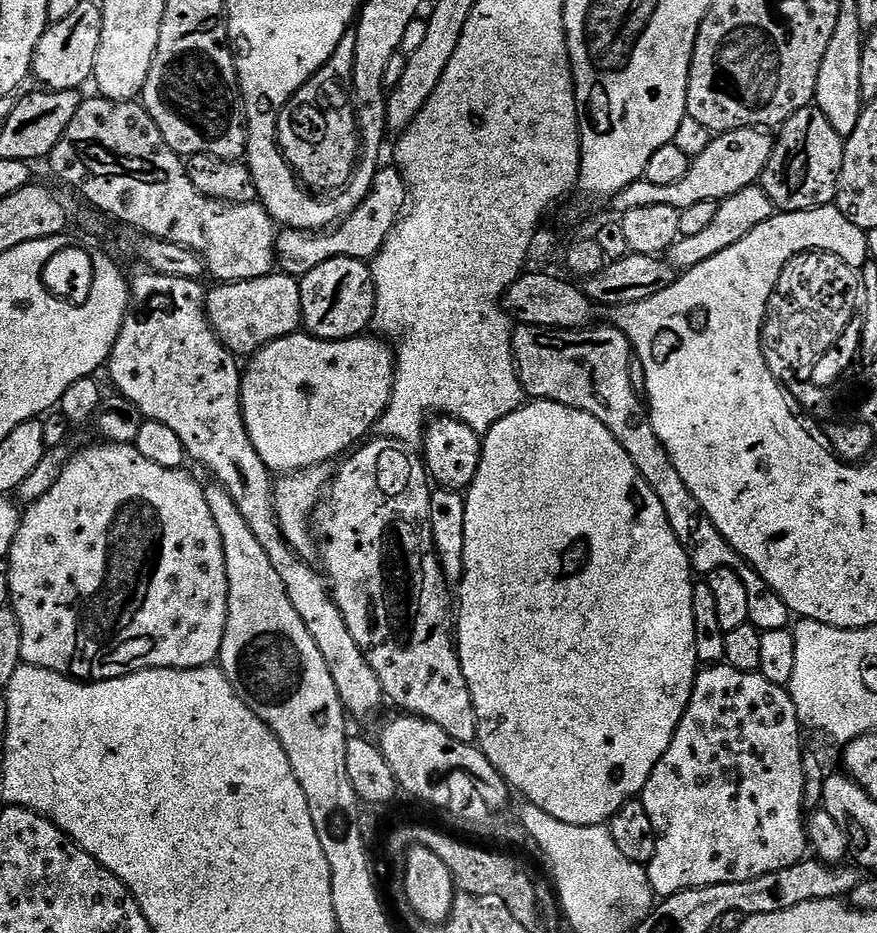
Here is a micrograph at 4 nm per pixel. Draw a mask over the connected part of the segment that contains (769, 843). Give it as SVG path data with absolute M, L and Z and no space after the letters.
M726 662L705 667L697 675L696 685L692 688L692 701L684 711L682 722L666 754L662 754L658 766L654 766L642 793L646 814L650 814L650 822L654 822L654 830L658 838L658 850L654 850L654 858L646 866L646 879L657 897L673 896L691 888L705 888L730 882L750 882L754 878L762 878L762 874L774 874L774 870L794 866L805 859L810 845L806 831L804 775L802 774L804 752L802 747L800 748L800 732L802 733L802 725L792 701L791 691L787 687L770 682L759 672L734 670Z

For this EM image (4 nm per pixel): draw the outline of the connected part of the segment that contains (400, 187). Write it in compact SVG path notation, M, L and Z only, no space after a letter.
M379 169L372 180L371 190L363 197L360 206L352 211L330 231L321 234L291 233L290 244L277 253L277 267L287 276L303 278L323 262L334 257L350 257L365 262L375 259L399 223L400 210L407 207L410 190L399 169Z

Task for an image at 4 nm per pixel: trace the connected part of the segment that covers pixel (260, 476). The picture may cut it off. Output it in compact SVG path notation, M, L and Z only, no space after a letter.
M147 270L141 273L131 277L128 316L106 365L116 392L130 401L144 420L170 426L182 438L185 453L205 464L212 471L211 479L234 498L242 518L254 530L254 538L270 554L270 563L278 570L294 610L302 614L310 638L318 642L318 650L322 650L322 658L330 666L330 678L338 686L349 717L364 720L374 715L386 704L378 674L370 670L370 662L366 662L358 642L354 642L354 634L350 634L321 575L319 578L304 561L307 559L286 543L276 523L274 476L258 458L240 408L242 368L236 365L237 357L220 341L208 321L205 285L199 280L166 278Z

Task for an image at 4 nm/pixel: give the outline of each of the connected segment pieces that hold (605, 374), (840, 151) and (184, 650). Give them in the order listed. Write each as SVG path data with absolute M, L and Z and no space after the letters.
M611 326L592 327L596 328L589 332L517 327L512 334L512 355L516 358L516 370L520 373L520 387L532 400L553 400L562 406L570 406L598 418L598 422L602 422L602 426L614 434L622 450L630 454L634 466L654 490L658 502L662 502L662 510L674 534L688 550L693 569L701 574L707 574L714 568L734 570L750 597L748 623L761 632L788 628L790 613L786 602L782 602L780 595L769 588L755 568L725 542L694 494L690 494L686 482L682 482L682 474L674 470L674 462L662 446L658 434L654 434L652 418L645 401L638 388L636 393L636 388L632 385L634 353L627 336Z
M809 106L795 112L779 129L780 140L775 141L772 157L762 177L762 189L773 207L780 212L801 212L811 208L827 208L835 201L840 187L840 171L844 166L845 137L834 130L818 107Z
M98 444L97 448L78 453L72 461L69 459L49 493L27 505L12 549L7 554L10 611L18 618L22 632L21 661L81 682L113 680L119 676L129 676L131 672L144 672L148 668L206 668L215 665L222 650L222 638L226 634L228 579L222 538L218 534L218 526L214 524L214 514L210 514L210 506L206 506L202 484L187 476L187 471L146 462L146 458L142 458L142 454L138 454L131 444Z

